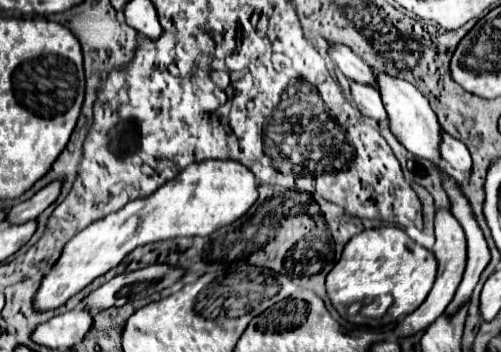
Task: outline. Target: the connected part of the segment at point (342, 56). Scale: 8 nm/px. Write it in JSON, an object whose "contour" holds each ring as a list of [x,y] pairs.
{"contour":[[[330,45],[330,47],[328,47],[328,55],[330,55],[330,57],[334,59],[334,63],[344,71],[344,75],[346,75],[348,79],[376,87],[372,69],[370,69],[358,55],[354,55],[350,47],[346,47],[346,45]]]}

